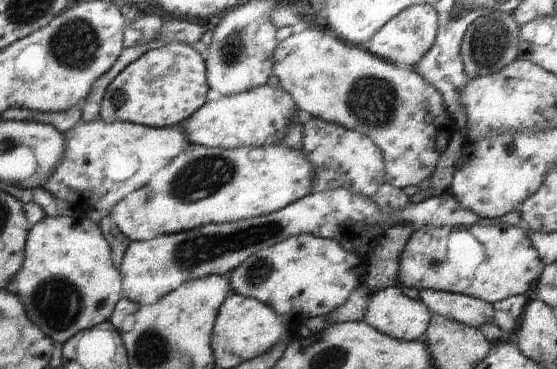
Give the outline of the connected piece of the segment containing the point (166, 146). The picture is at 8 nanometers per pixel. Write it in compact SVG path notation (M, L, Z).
M100 118L94 120L94 122L83 123L80 121L64 136L66 140L64 158L56 166L52 176L41 187L44 190L48 190L52 196L70 202L72 206L84 204L84 206L90 208L92 204L94 210L112 210L126 194L142 188L158 170L168 166L176 156L180 156L182 152L186 152L192 146L186 140L186 132L184 132L183 125L157 129L122 121L107 123Z

